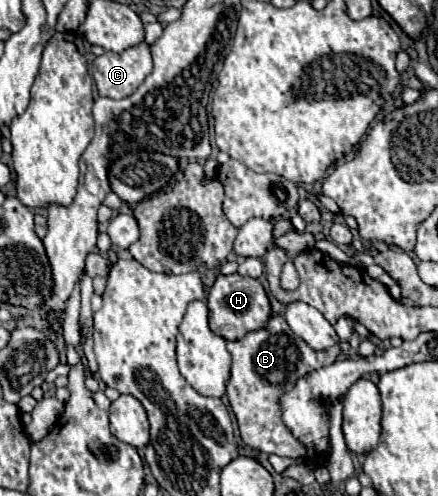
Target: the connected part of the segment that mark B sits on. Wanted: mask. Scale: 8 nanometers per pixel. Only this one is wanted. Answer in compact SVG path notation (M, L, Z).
M272 316L268 320L268 328L248 332L242 340L228 342L228 352L232 354L232 374L226 396L232 412L236 414L238 430L244 444L266 454L302 458L306 464L314 464L316 460L318 464L322 456L310 454L310 450L306 450L306 446L302 446L298 438L290 434L290 430L286 430L278 398L282 398L286 390L292 390L294 382L310 374L310 370L318 370L322 366L332 364L342 354L340 344L322 352L312 350L310 346L306 346L306 342L302 342L302 338L298 338L290 330L290 326L286 326L286 320L282 316Z

